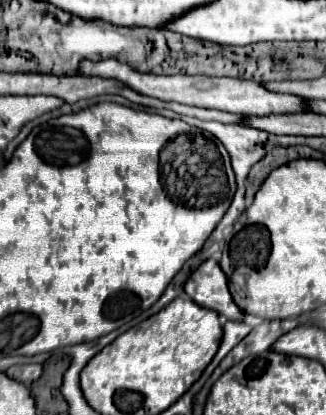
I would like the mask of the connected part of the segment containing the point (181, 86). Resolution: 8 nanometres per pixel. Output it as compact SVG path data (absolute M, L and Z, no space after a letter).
M109 57L105 61L89 61L83 59L77 67L79 77L103 77L103 79L115 79L131 89L135 89L141 95L155 97L161 101L175 101L183 105L193 107L205 107L205 109L217 109L237 115L267 115L267 113L295 113L305 111L303 99L295 95L281 95L271 93L263 89L259 83L243 81L243 79L231 79L231 77L207 77L207 75L151 75L151 73L139 73L131 69L129 65Z

